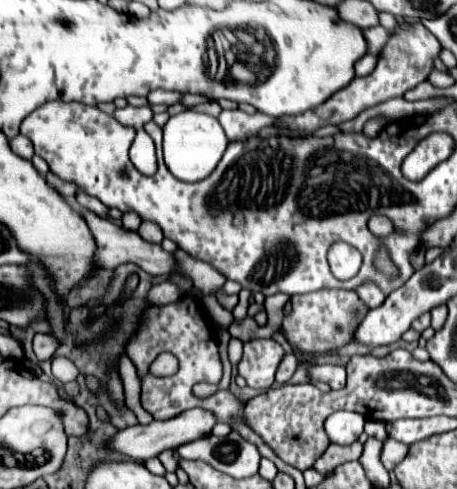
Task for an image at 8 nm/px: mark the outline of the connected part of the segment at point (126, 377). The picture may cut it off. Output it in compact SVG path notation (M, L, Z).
M121 354L121 358L119 358L119 374L121 374L123 386L125 386L127 406L135 412L135 416L141 424L153 422L153 416L141 406L141 400L139 400L139 396L141 396L141 376L139 376L135 364L125 354Z

